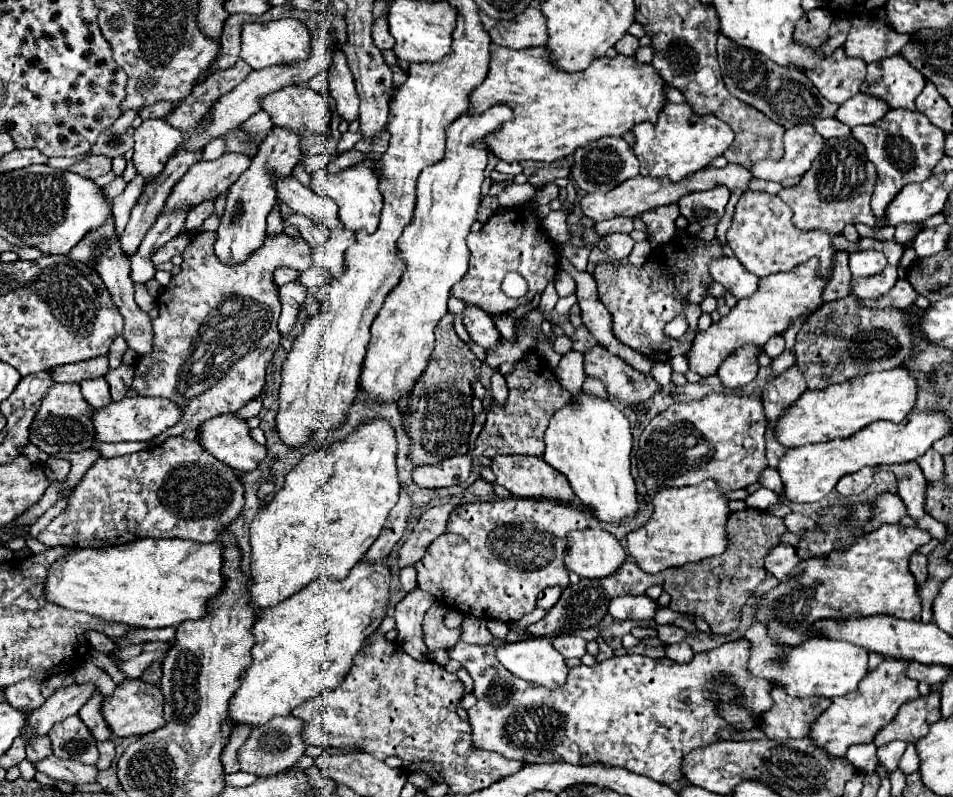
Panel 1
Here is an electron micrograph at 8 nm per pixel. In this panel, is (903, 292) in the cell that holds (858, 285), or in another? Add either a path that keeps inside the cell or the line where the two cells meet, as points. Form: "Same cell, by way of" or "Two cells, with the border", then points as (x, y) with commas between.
Two cells, with the border (863, 300), (880, 299), (880, 297), (883, 297), (885, 296), (885, 294), (888, 294), (900, 279)

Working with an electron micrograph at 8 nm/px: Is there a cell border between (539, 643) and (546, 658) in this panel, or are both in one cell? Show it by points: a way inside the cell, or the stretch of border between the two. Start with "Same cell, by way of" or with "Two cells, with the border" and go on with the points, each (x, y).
Same cell, by way of (543, 651)

